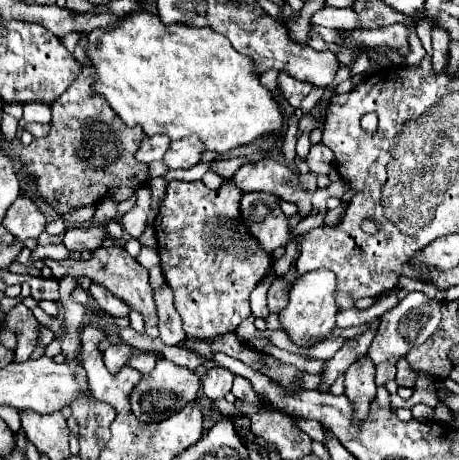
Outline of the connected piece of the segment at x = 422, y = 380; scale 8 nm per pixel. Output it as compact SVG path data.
M419 375L415 384L415 393L409 400L403 400L397 393L390 394L392 408L412 409L418 403L425 403L429 407L437 407L439 399L436 395L436 383L425 375Z

